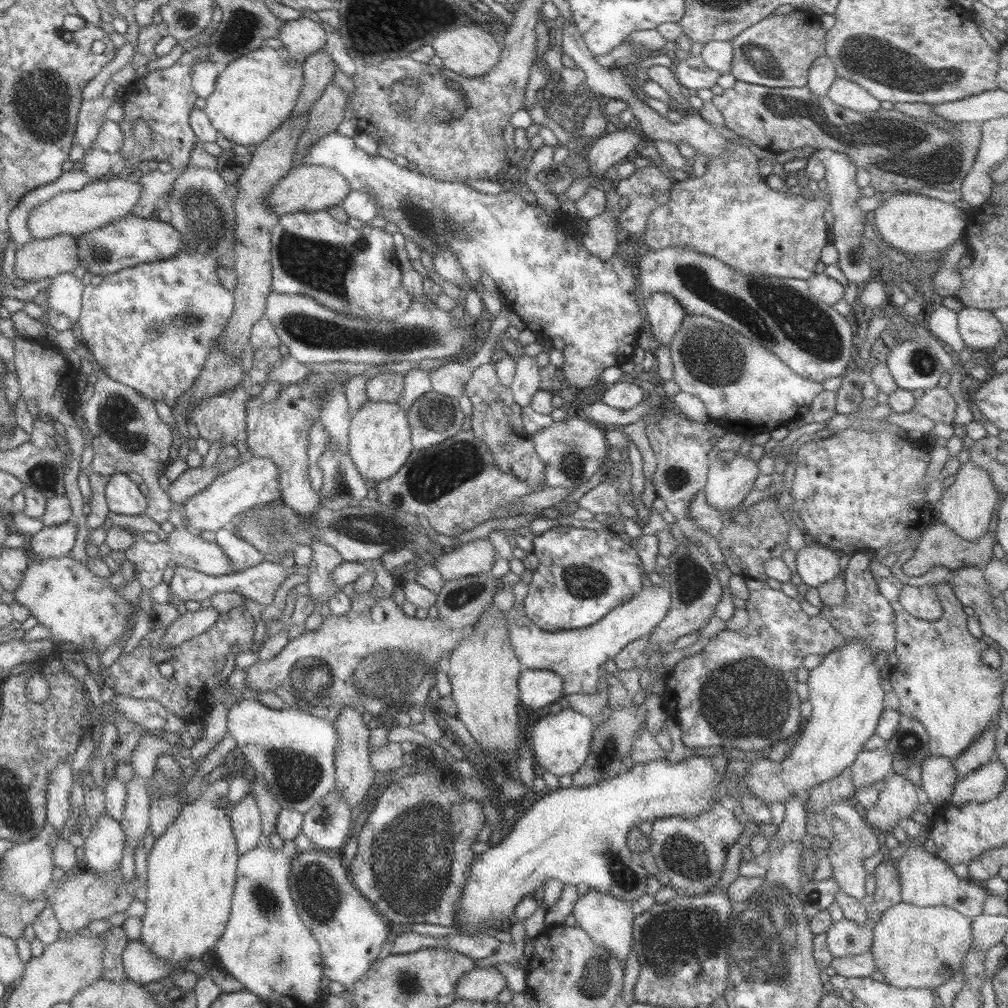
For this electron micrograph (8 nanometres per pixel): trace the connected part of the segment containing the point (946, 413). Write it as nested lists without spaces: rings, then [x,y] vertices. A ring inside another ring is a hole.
[[[935,386],[918,393],[911,409],[932,420],[934,424],[950,424],[954,417],[955,400],[946,387]]]

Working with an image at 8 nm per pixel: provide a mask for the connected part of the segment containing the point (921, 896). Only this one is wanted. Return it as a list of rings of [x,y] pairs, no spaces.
[[[922,845],[915,847],[901,846],[893,855],[895,868],[898,872],[900,884],[900,901],[916,907],[943,905],[959,912],[968,919],[972,919],[982,912],[983,900],[987,894],[981,883],[958,878],[949,865],[931,853],[927,853]]]

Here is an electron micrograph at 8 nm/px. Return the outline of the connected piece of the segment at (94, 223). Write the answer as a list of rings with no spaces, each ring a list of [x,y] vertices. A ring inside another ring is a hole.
[[[110,175],[100,180],[90,180],[83,188],[76,191],[59,192],[49,200],[37,205],[27,213],[27,232],[33,239],[67,234],[72,237],[101,228],[107,223],[131,212],[137,203],[141,186],[137,182],[130,182],[117,176]]]

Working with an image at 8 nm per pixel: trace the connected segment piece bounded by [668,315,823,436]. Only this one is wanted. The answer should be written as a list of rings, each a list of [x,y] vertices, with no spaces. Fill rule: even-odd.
[[[685,315],[681,319],[679,331],[671,337],[668,349],[672,362],[672,379],[679,387],[679,392],[699,399],[710,421],[723,428],[723,432],[754,436],[755,433],[769,433],[779,426],[787,428],[787,424],[799,420],[808,412],[815,395],[823,391],[820,383],[791,372],[778,356],[771,354],[763,345],[741,337],[729,327],[706,316]]]

